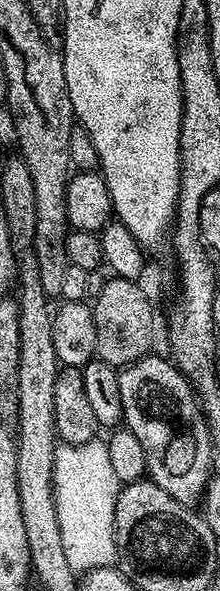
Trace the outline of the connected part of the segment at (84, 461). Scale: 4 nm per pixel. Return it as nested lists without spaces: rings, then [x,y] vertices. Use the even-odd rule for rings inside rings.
[[[106,442],[60,446],[55,457],[54,482],[61,541],[72,571],[86,573],[98,567],[112,566],[117,559],[115,506],[121,484],[112,476]]]

